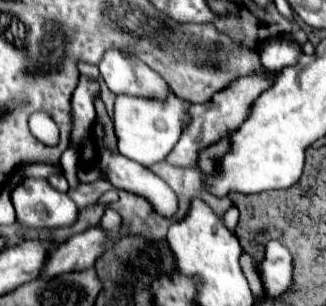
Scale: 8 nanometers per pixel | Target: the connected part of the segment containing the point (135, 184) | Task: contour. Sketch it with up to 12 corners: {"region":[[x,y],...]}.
{"region":[[99,152],[115,188],[145,198],[173,218],[175,192],[149,168],[121,154]]}

